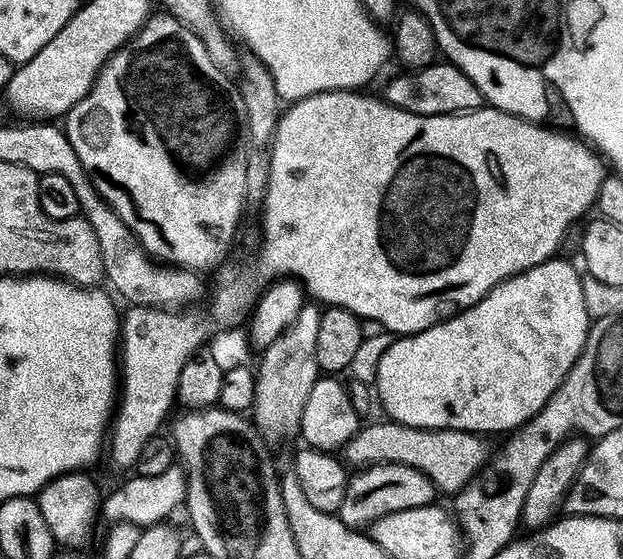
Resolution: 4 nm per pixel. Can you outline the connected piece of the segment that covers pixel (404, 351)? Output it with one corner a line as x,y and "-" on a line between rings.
553,256
542,264
531,266
530,269
523,270
520,274
516,274
504,282
499,282
489,294
482,296
482,300
478,300
473,306
458,314
453,314
446,321
439,322
436,326
426,328
417,334
406,334
393,340
378,361
374,383
379,405
381,402
385,412
388,413
385,415
391,421
401,422
404,426
417,426
423,430
462,430
481,436
496,434
499,430
512,432
517,426
522,426
525,422
530,421
546,404
546,400
550,400
550,396
554,396
558,384
562,384
562,380
570,372
572,365
576,363
586,342
590,319
586,312
586,303
582,301
580,284
582,274
579,269
577,270
570,263
563,262
560,256

